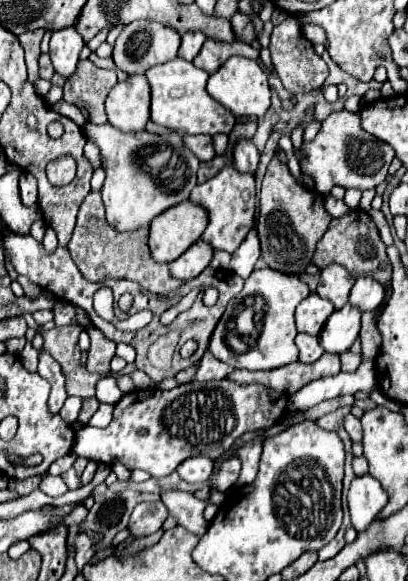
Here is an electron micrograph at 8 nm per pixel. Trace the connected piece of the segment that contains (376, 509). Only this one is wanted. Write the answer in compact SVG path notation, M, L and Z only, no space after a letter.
M354 477L348 491L348 507L352 515L352 527L356 531L364 531L386 505L386 493L382 493L382 485L370 477Z

